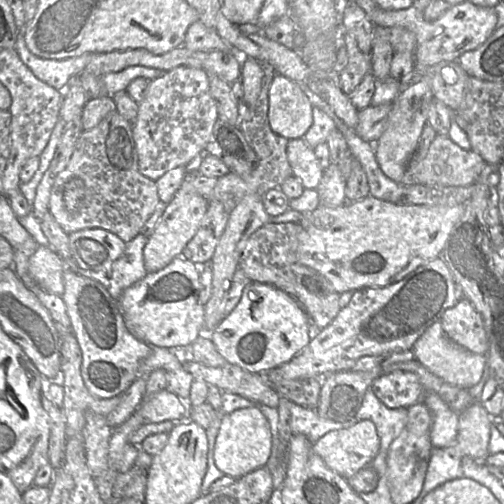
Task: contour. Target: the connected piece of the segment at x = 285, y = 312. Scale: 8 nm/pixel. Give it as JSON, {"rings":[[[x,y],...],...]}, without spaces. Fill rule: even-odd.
{"rings":[[[251,282],[232,312],[212,332],[210,339],[231,365],[250,373],[266,374],[290,361],[313,337],[309,316],[297,300],[272,285]]]}

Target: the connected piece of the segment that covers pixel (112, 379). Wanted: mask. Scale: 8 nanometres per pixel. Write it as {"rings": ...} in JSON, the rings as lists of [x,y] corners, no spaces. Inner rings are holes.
{"rings":[[[67,267],[63,280],[62,299],[82,351],[81,376],[86,388],[100,399],[122,395],[138,377],[140,362],[150,354],[150,346],[128,331],[117,300],[101,283]]]}

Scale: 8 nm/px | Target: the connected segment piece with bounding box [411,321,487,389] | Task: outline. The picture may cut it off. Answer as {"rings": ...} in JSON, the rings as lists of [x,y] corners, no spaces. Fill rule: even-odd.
{"rings":[[[436,321],[427,327],[411,350],[414,359],[424,365],[431,373],[450,385],[466,389],[479,382],[487,361],[487,356],[472,353],[450,340],[440,321]]]}

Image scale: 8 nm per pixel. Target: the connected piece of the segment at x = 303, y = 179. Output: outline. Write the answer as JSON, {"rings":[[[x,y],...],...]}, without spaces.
{"rings":[[[302,138],[290,139],[287,143],[287,159],[293,171],[305,189],[316,190],[323,169],[317,161],[313,149]]]}

